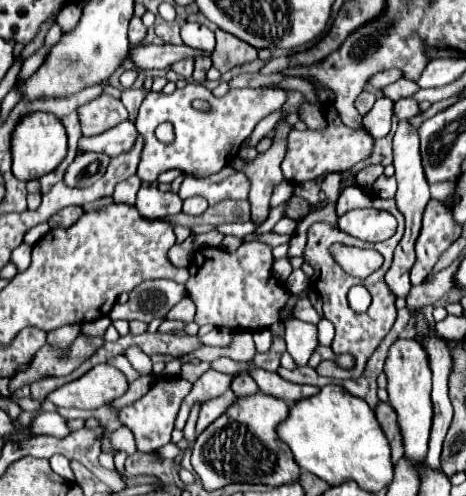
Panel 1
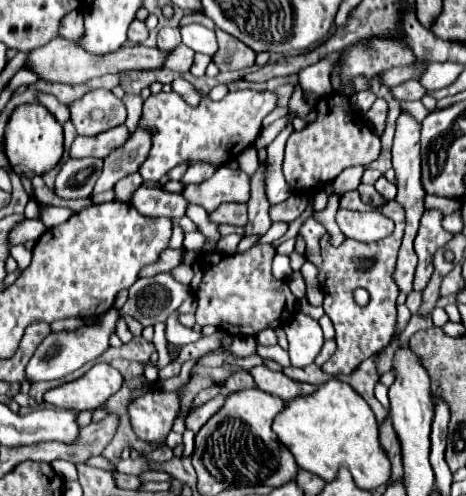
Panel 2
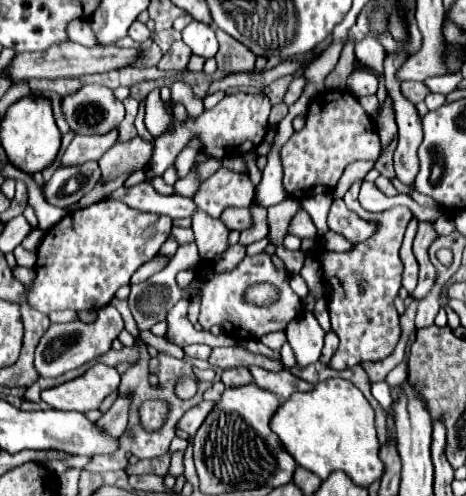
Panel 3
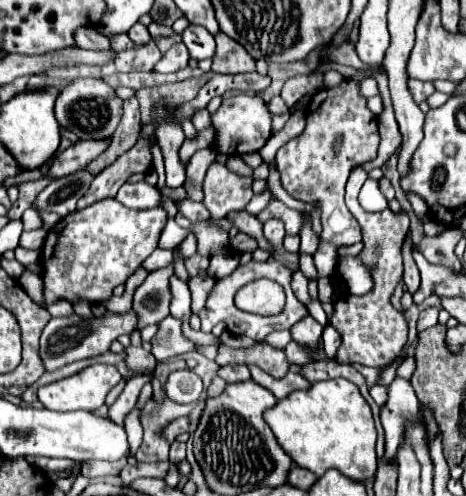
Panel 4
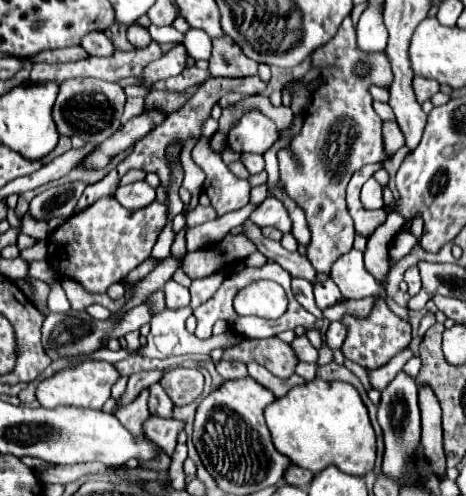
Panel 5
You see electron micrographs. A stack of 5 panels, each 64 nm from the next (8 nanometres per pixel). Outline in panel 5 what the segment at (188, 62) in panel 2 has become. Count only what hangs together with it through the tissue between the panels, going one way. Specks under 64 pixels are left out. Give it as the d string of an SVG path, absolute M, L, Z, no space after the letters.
M182 44L170 48L166 54L162 54L162 58L150 62L144 70L142 70L142 78L140 84L132 84L126 86L124 92L126 96L146 96L152 88L152 84L156 84L158 80L166 80L170 76L178 76L184 70L186 64L186 48Z

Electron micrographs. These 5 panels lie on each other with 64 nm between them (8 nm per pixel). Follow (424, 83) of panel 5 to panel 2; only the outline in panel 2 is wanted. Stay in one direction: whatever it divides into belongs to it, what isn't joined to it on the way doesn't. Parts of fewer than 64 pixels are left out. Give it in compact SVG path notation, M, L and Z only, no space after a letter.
M408 80L400 86L394 86L392 92L400 102L404 102L404 100L422 100L424 94L426 94L426 88L422 88L422 84L418 80Z

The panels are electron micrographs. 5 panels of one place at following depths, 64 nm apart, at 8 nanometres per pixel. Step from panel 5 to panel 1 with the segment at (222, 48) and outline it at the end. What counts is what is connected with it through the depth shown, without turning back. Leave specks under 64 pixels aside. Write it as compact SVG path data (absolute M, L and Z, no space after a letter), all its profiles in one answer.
M216 30L216 48L210 58L212 64L224 74L234 66L242 66L256 60L258 50L250 48L250 44L244 44L242 40L236 40L236 36L228 36L224 30Z

